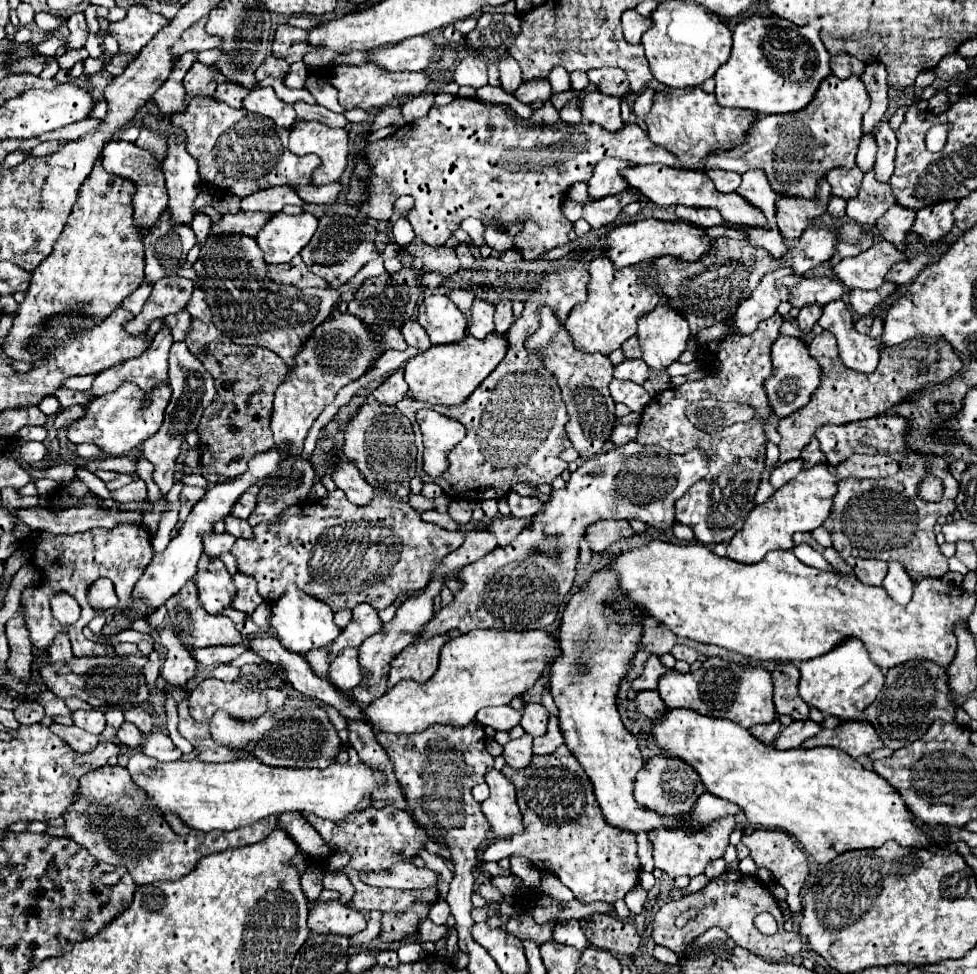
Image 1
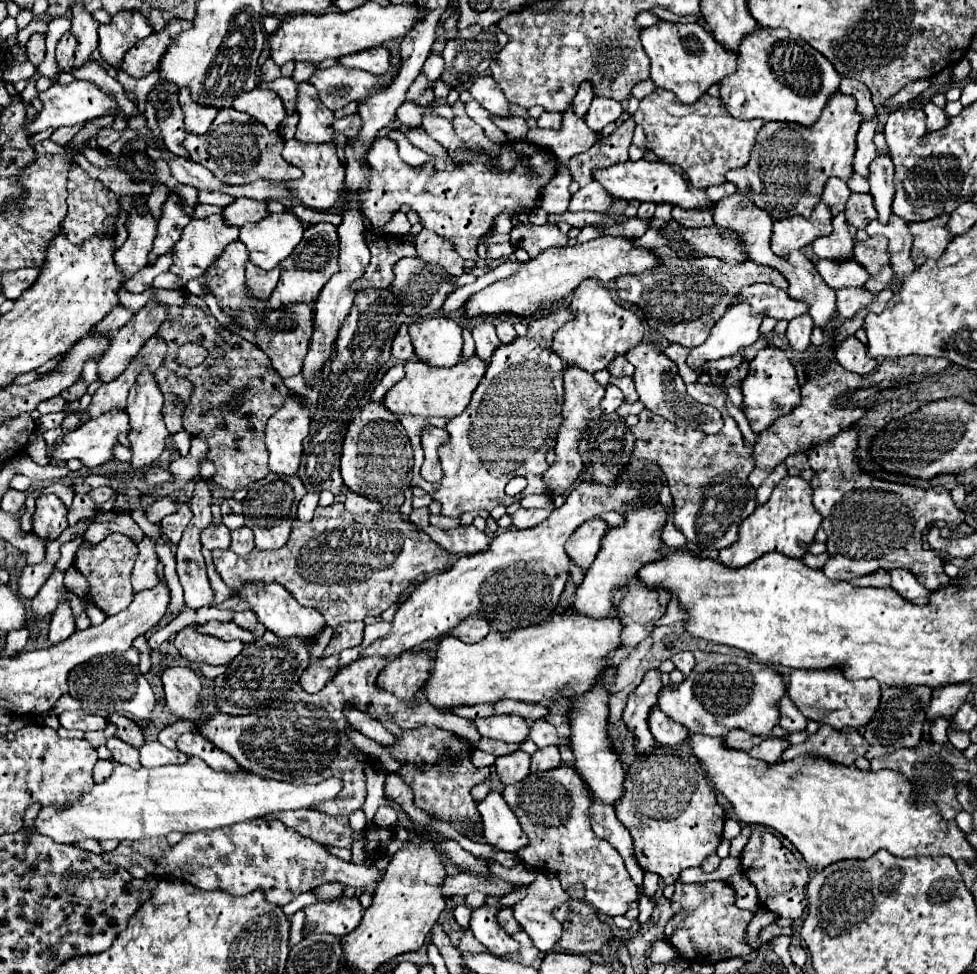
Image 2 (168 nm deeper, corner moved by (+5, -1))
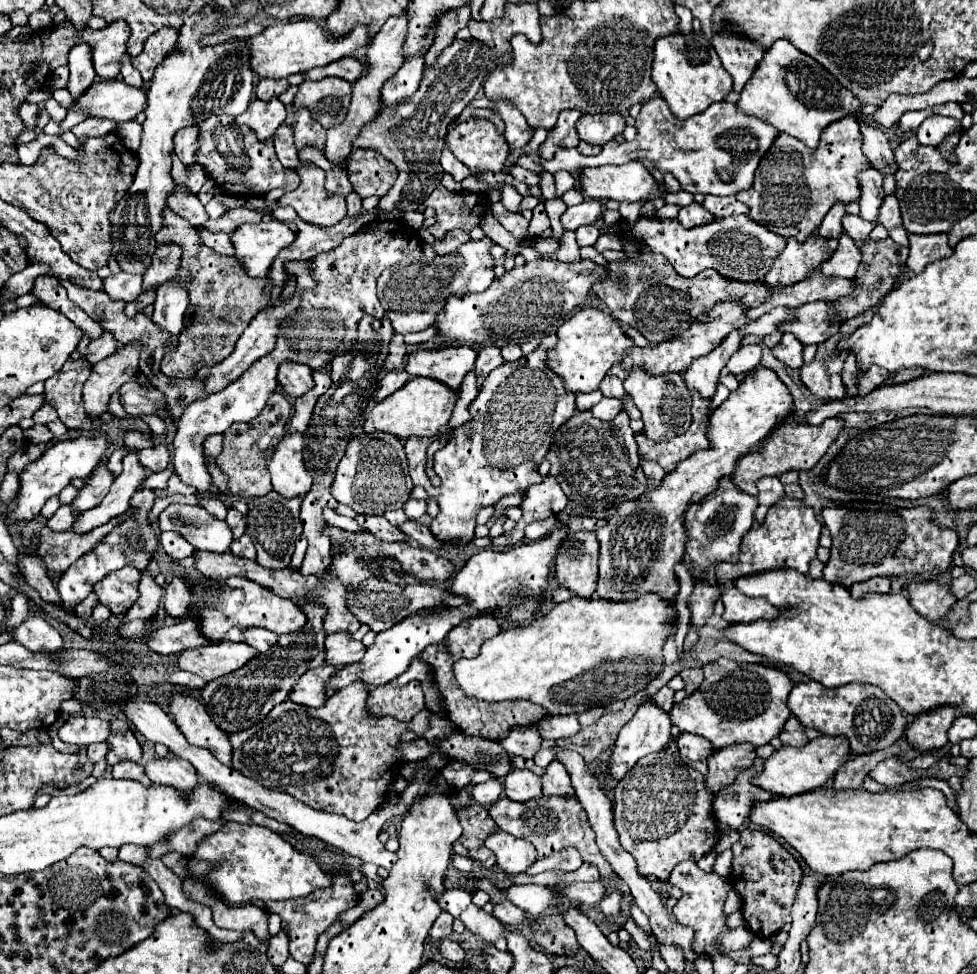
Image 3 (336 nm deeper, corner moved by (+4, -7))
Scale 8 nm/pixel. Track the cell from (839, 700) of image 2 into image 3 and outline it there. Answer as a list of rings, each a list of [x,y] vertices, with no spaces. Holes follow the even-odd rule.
[[[817,681],[797,683],[789,693],[787,705],[801,725],[813,727],[823,735],[845,735],[851,743],[851,751],[857,755],[887,749],[905,733],[907,725],[901,707],[897,707],[879,687],[865,683],[849,683],[837,689],[827,689]]]

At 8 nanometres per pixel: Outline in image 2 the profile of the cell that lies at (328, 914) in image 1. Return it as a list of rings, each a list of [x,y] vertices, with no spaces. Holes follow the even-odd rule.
[[[340,897],[336,901],[326,903],[314,903],[306,909],[306,925],[304,935],[308,933],[332,933],[336,937],[348,935],[352,929],[356,929],[356,923],[360,923],[362,917],[362,905],[358,897]]]

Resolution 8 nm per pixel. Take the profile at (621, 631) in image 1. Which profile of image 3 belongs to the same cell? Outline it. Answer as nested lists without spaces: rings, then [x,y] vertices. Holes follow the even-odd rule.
[[[757,367],[751,371],[735,393],[731,393],[709,419],[709,441],[711,447],[693,453],[681,461],[677,469],[661,481],[661,485],[637,499],[619,503],[615,515],[605,527],[597,531],[601,543],[599,557],[599,583],[597,595],[607,601],[629,601],[645,593],[657,593],[659,597],[673,603],[679,591],[675,577],[675,563],[683,559],[685,551],[685,527],[683,517],[691,503],[701,501],[713,489],[721,477],[731,475],[739,457],[751,453],[759,443],[787,417],[793,409],[793,397],[787,385],[775,375],[773,369]]]

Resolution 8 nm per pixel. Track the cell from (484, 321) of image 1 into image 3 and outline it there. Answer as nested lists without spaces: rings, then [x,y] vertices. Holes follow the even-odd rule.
[[[483,347],[479,353],[477,353],[477,363],[475,363],[475,373],[477,373],[477,379],[479,379],[479,385],[485,381],[485,377],[495,369],[503,365],[503,357],[501,357],[501,351],[499,347]]]

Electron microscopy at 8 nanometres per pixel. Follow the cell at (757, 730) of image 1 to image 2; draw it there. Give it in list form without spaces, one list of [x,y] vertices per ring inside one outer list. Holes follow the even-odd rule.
[[[736,729],[736,731],[732,731],[732,733],[728,733],[728,735],[724,737],[724,745],[726,745],[728,749],[740,749],[740,751],[748,751],[748,749],[760,745],[760,741],[762,741],[762,737],[744,733],[742,729]]]

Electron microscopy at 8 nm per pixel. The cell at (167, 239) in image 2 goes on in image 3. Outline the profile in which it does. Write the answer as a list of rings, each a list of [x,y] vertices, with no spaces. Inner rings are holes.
[[[177,243],[159,245],[153,253],[153,263],[147,267],[143,275],[143,291],[157,289],[165,281],[177,275],[177,267],[181,263],[181,247]]]

